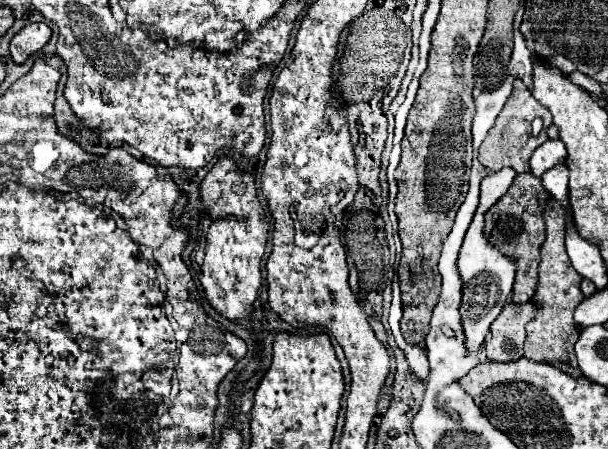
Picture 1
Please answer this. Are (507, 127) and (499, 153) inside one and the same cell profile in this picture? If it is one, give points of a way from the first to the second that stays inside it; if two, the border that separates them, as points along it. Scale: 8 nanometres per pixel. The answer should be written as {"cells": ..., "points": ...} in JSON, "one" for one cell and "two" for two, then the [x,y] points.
{"cells":"one","points":[[500,153]]}

